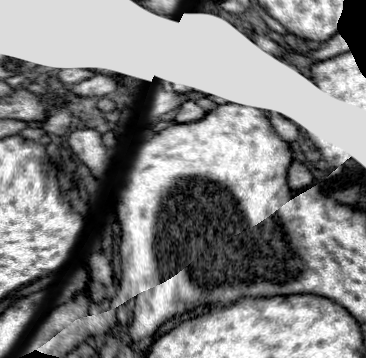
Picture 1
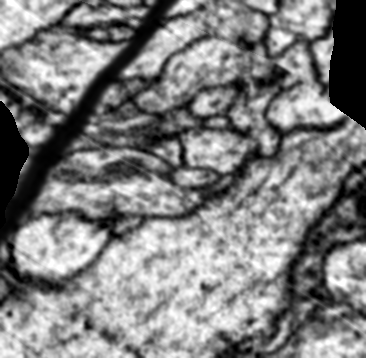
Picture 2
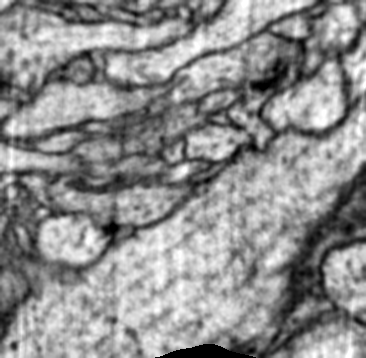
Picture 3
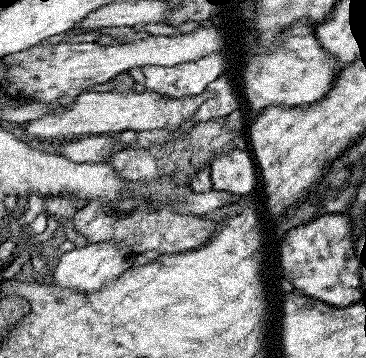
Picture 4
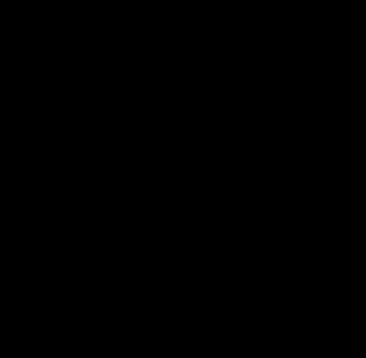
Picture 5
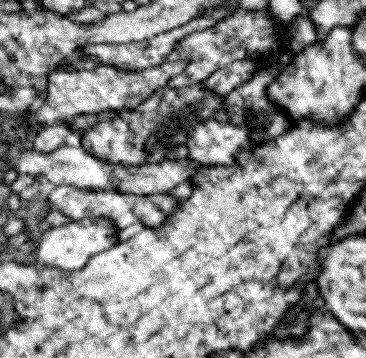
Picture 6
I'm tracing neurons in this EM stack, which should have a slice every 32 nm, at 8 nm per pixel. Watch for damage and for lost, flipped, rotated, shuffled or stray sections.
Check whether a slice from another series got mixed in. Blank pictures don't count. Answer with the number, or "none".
1

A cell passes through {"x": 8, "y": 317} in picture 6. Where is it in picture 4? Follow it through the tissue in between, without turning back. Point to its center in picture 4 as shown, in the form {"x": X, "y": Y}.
{"x": 12, "y": 308}

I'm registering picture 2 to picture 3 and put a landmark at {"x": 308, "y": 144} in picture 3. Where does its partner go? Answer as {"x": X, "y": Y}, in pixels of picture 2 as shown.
{"x": 318, "y": 135}

